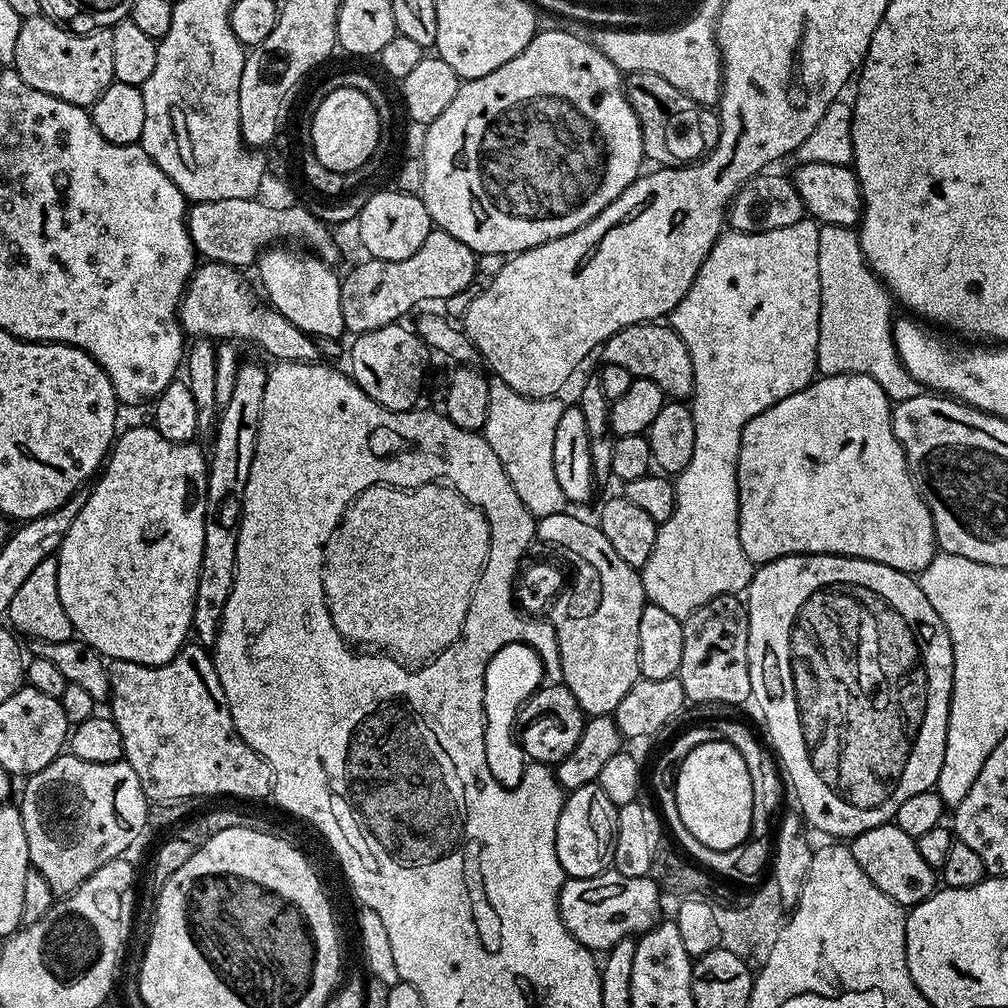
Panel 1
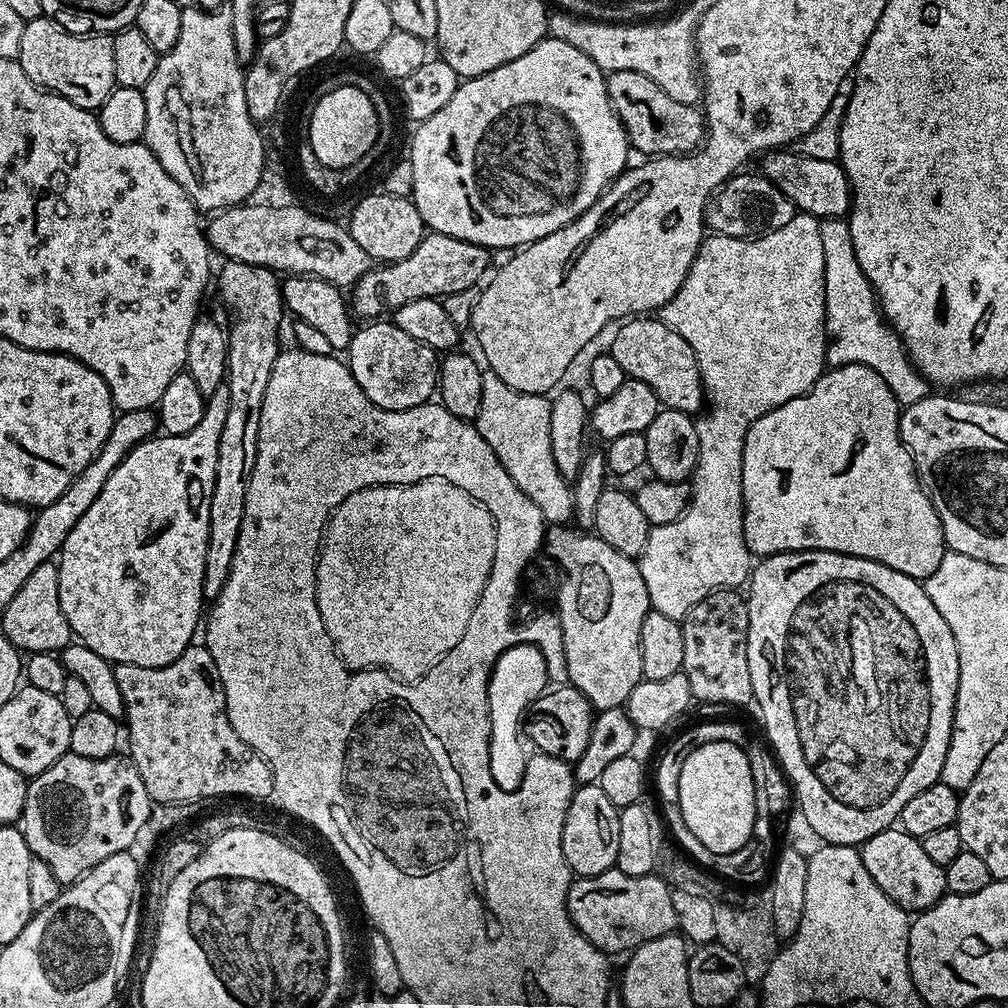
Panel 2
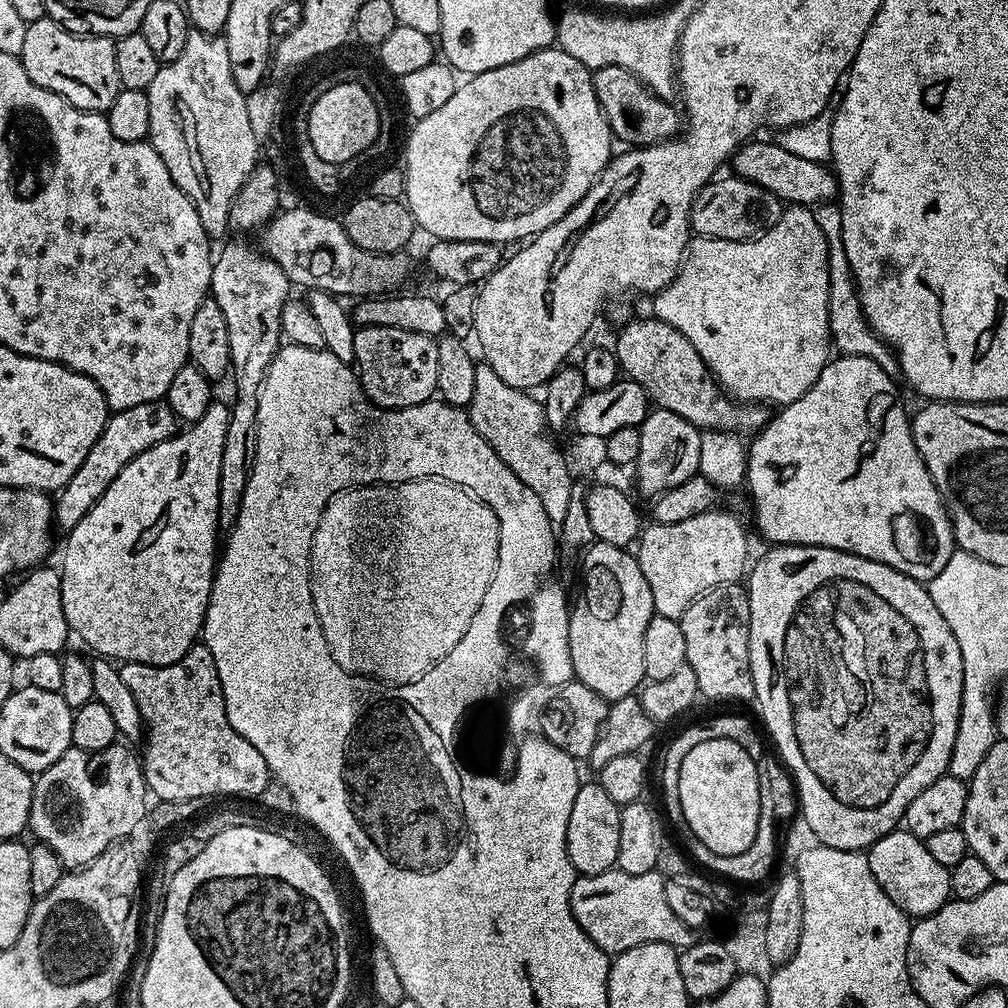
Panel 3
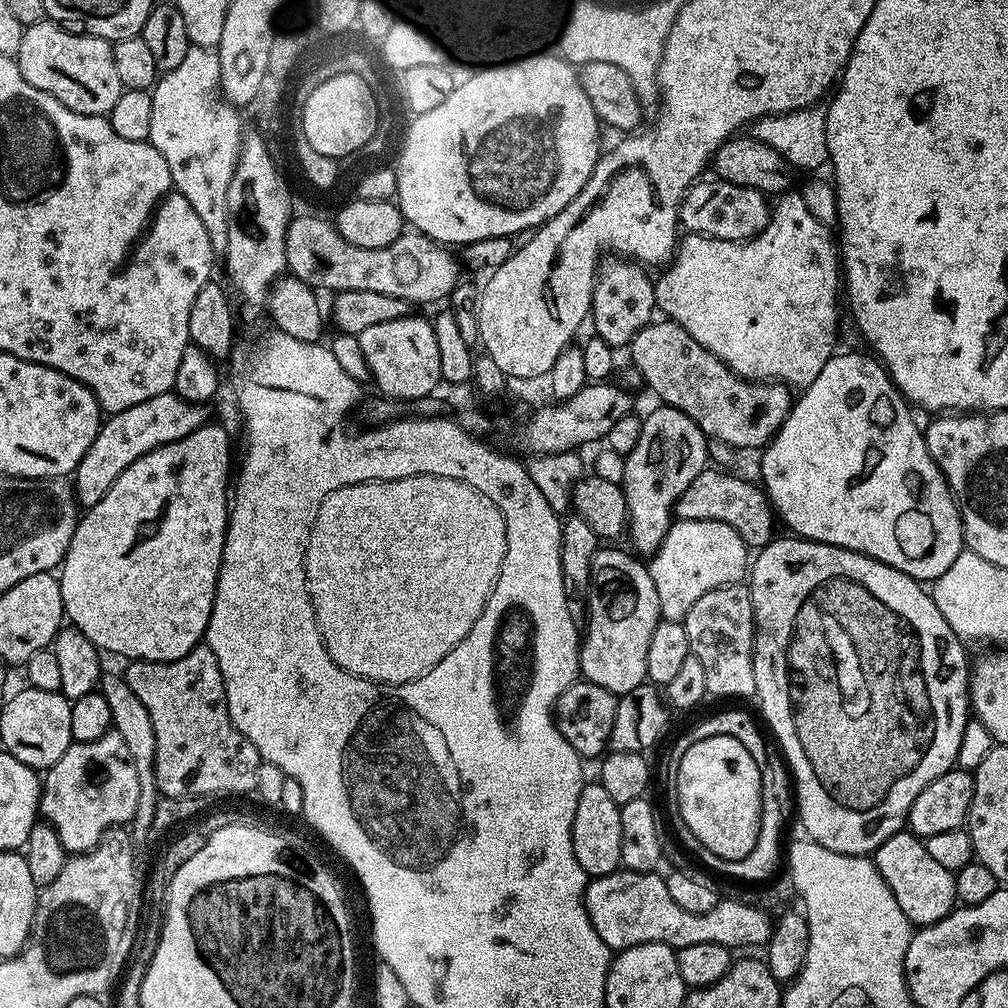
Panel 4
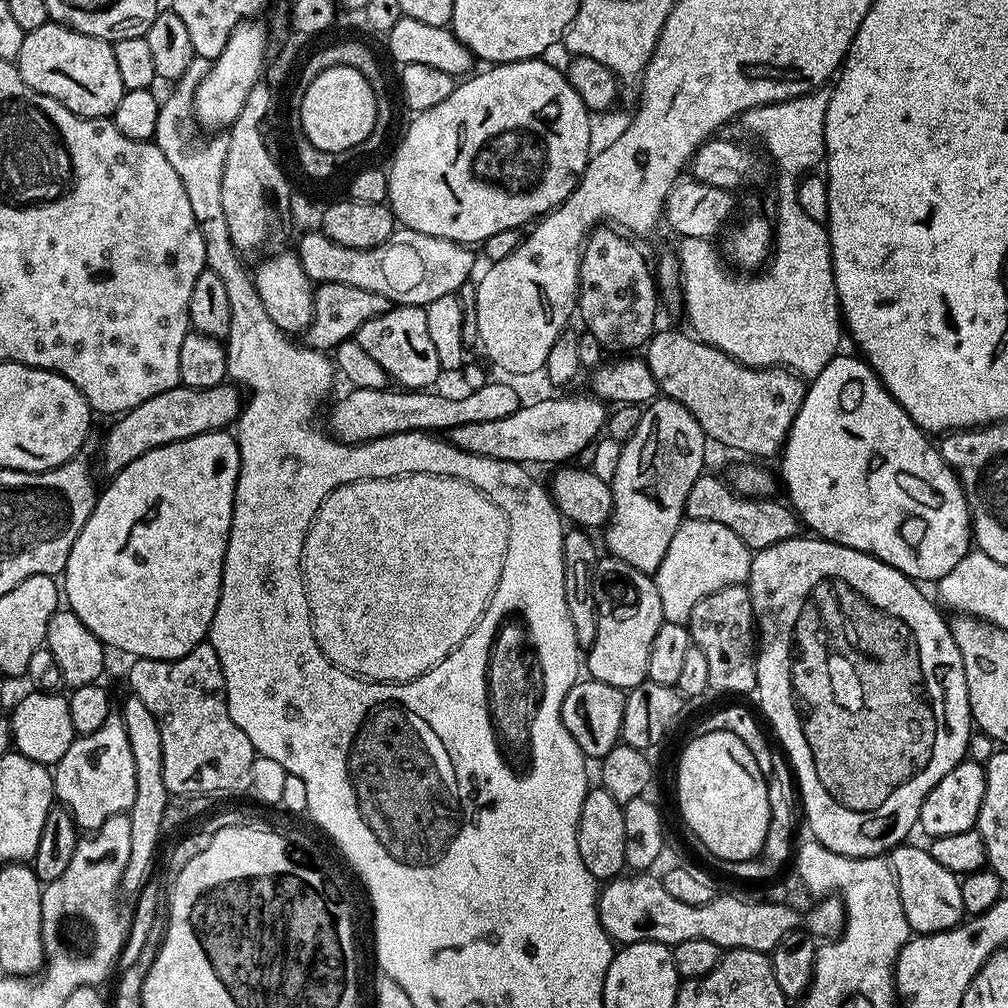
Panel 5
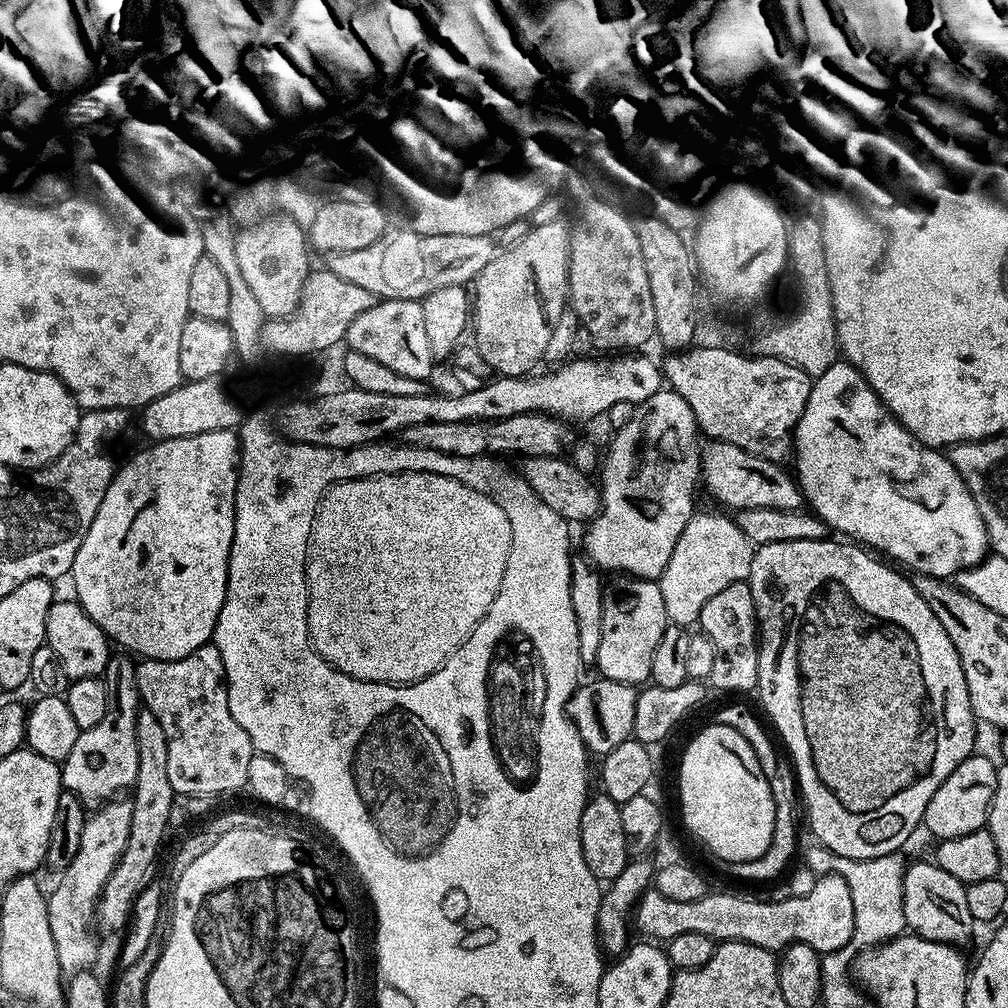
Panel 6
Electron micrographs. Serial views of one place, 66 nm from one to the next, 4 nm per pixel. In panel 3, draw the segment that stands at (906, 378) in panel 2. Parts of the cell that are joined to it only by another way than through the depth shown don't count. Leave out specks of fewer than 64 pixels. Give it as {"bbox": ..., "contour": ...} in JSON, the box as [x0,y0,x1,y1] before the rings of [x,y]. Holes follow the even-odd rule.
{"bbox":[812,202,900,378],"contour":[[[829,202],[817,204],[812,208],[814,222],[826,234],[828,243],[828,273],[830,274],[830,302],[828,303],[828,321],[832,335],[832,347],[842,356],[861,356],[870,358],[886,370],[886,374],[896,378],[900,376],[900,363],[896,361],[896,354],[876,335],[876,331],[868,324],[864,311],[860,305],[860,295],[856,289],[856,279],[852,277],[850,262],[846,262],[846,250],[842,246],[842,214],[839,203]]]}

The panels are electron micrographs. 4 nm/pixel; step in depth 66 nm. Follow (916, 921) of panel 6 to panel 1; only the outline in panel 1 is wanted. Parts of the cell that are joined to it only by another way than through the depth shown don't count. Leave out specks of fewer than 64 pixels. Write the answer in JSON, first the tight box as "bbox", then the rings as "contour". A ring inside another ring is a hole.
{"bbox":[850,822,937,904],"contour":[[[895,822],[874,826],[874,830],[866,830],[851,837],[850,847],[854,862],[862,866],[866,878],[870,878],[870,882],[874,882],[874,886],[878,886],[878,890],[882,890],[882,894],[886,894],[886,898],[890,898],[895,904],[920,904],[937,891],[937,869],[929,866],[922,854],[918,854],[916,837],[906,834]]]}

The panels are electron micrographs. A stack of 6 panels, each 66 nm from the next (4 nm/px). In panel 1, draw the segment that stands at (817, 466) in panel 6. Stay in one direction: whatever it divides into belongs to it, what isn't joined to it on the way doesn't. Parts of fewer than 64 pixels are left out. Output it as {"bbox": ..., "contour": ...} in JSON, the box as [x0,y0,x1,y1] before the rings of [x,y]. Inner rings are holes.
{"bbox":[738,374,938,574],"contour":[[[838,374],[813,379],[808,387],[798,390],[798,394],[790,394],[790,398],[782,398],[782,402],[770,406],[770,410],[762,410],[762,414],[746,422],[738,450],[738,538],[742,542],[742,550],[746,550],[746,558],[750,558],[753,565],[768,564],[783,556],[827,554],[853,556],[859,560],[878,562],[909,574],[919,574],[930,566],[932,559],[938,555],[932,511],[920,497],[920,491],[916,488],[911,474],[908,473],[904,451],[894,434],[893,407],[893,401],[888,399],[886,390],[882,390],[882,386],[874,382],[874,378],[866,374]]]}

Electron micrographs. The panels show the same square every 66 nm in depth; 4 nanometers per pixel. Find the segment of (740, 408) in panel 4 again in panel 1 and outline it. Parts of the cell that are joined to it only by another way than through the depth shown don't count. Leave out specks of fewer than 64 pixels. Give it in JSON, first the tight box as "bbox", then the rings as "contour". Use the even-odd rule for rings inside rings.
{"bbox":[602,322,694,402],"contour":[[[645,322],[626,326],[616,331],[611,338],[602,345],[604,364],[626,366],[635,378],[650,378],[658,382],[665,397],[676,402],[684,402],[691,397],[694,386],[694,366],[690,362],[690,350],[686,342],[682,342],[680,335],[664,322]]]}

